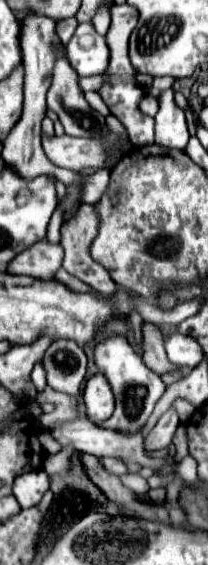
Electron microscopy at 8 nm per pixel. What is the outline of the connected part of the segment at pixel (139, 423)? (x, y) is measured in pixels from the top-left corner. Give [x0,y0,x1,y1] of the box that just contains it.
[95,335,165,431]

